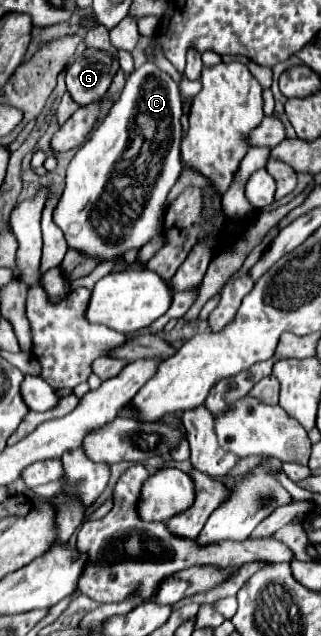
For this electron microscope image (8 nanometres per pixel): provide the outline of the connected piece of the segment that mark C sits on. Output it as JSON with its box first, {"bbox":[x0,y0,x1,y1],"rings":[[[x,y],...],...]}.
{"bbox":[53,64,181,264],"rings":[[[143,64],[129,74],[121,96],[115,100],[109,114],[71,160],[63,196],[53,210],[53,222],[63,230],[71,250],[97,260],[97,264],[119,264],[129,250],[143,248],[161,232],[163,206],[169,190],[181,176],[181,116],[179,86],[169,74],[161,72],[155,64]]]}

